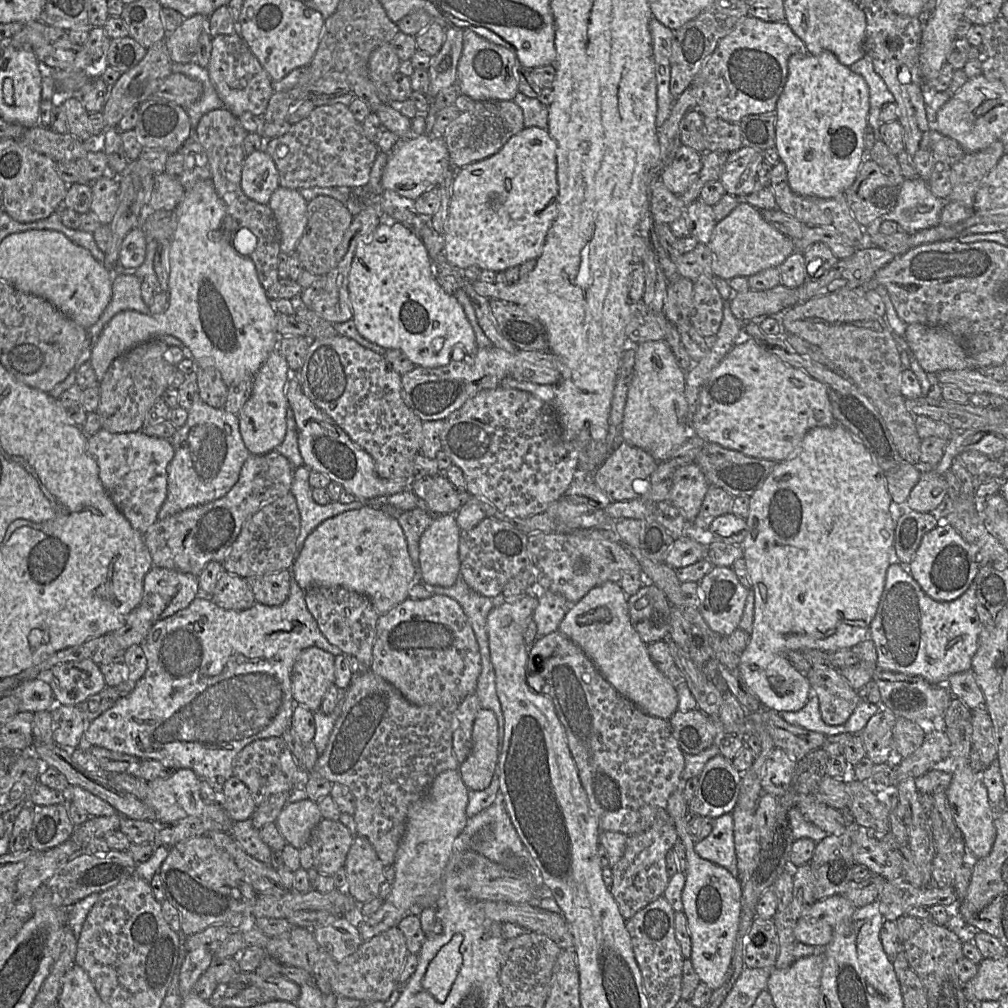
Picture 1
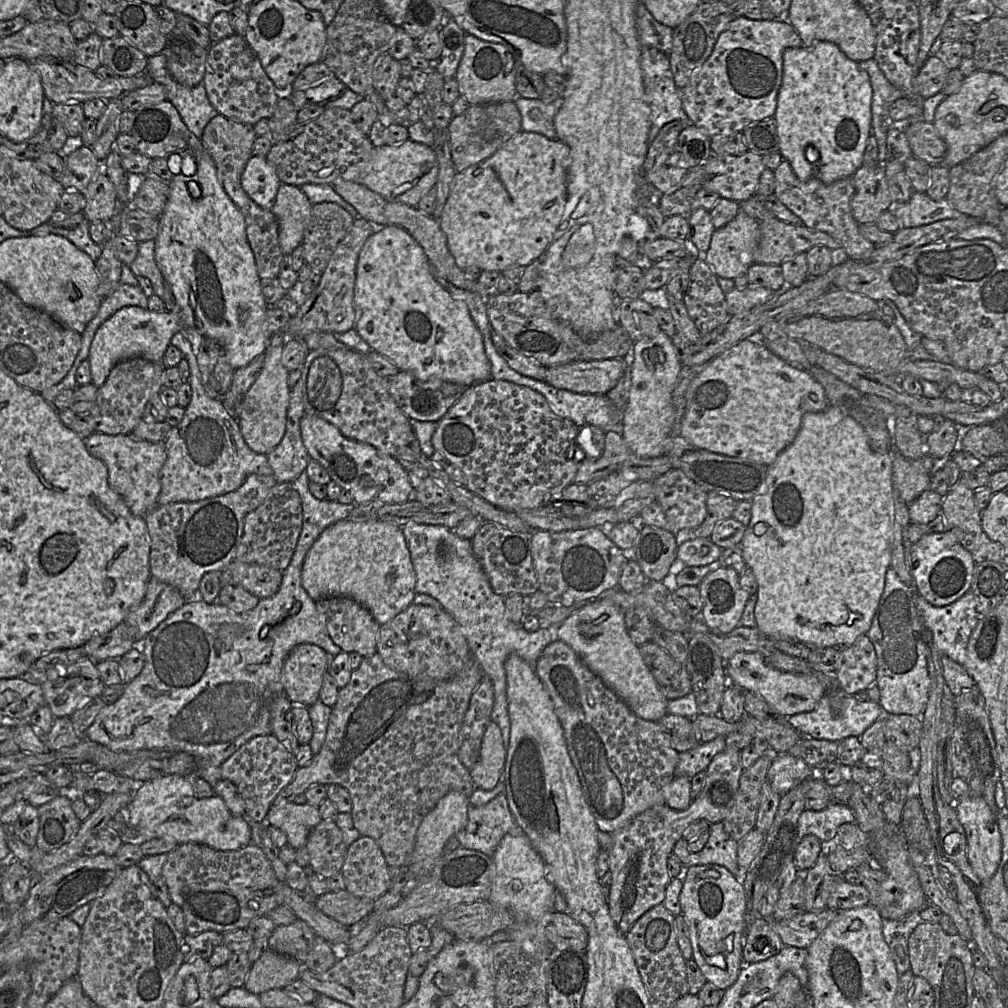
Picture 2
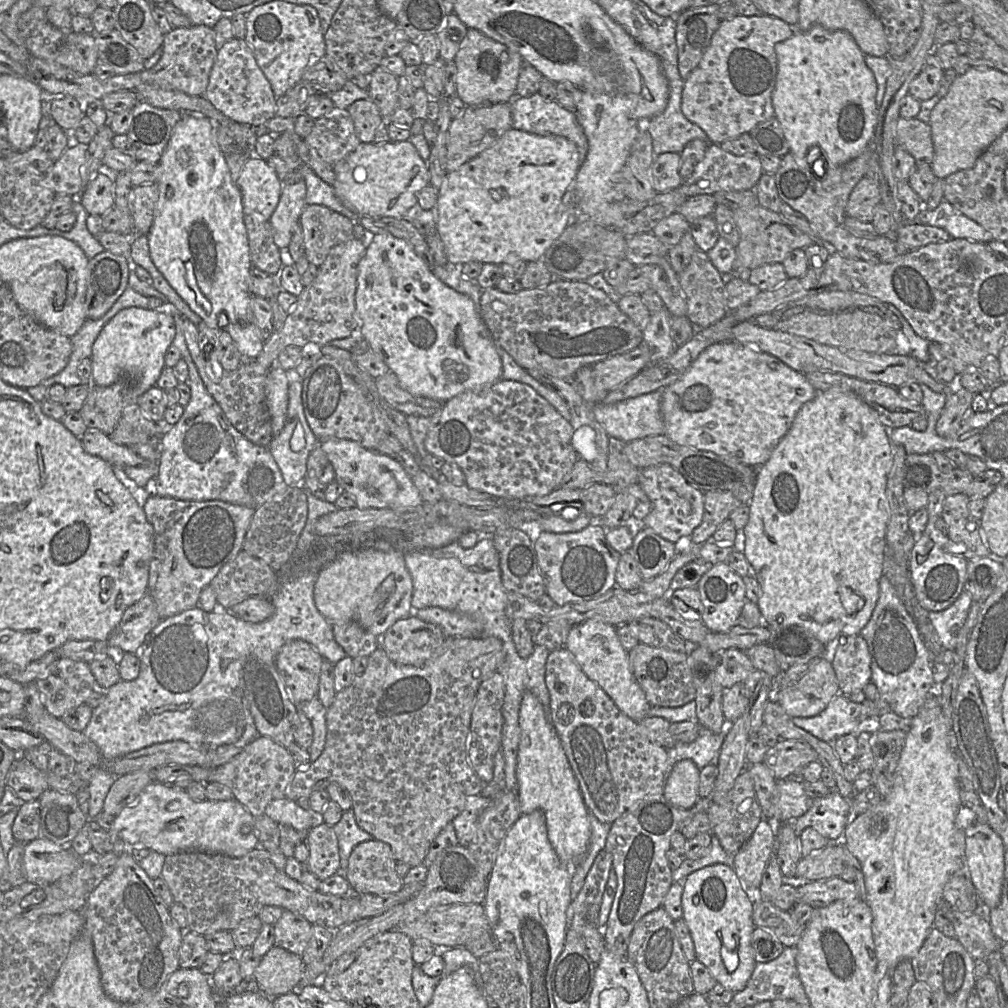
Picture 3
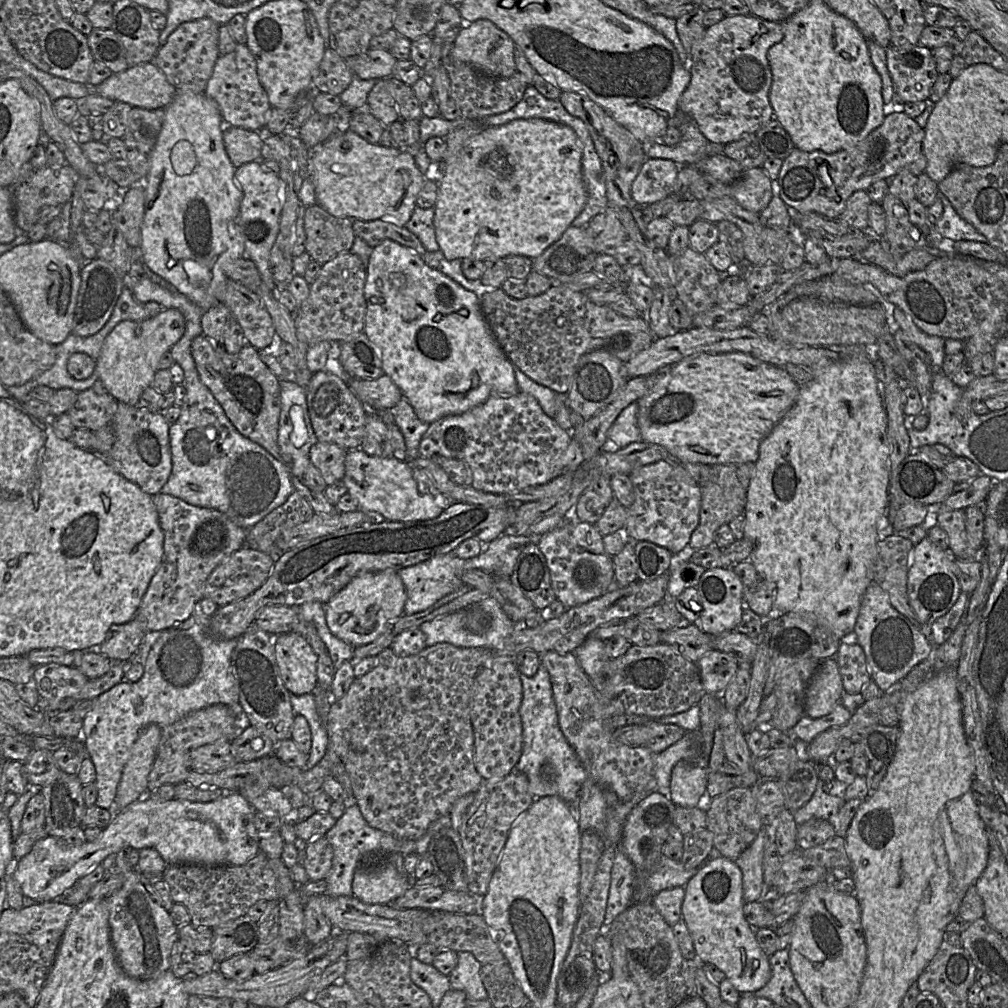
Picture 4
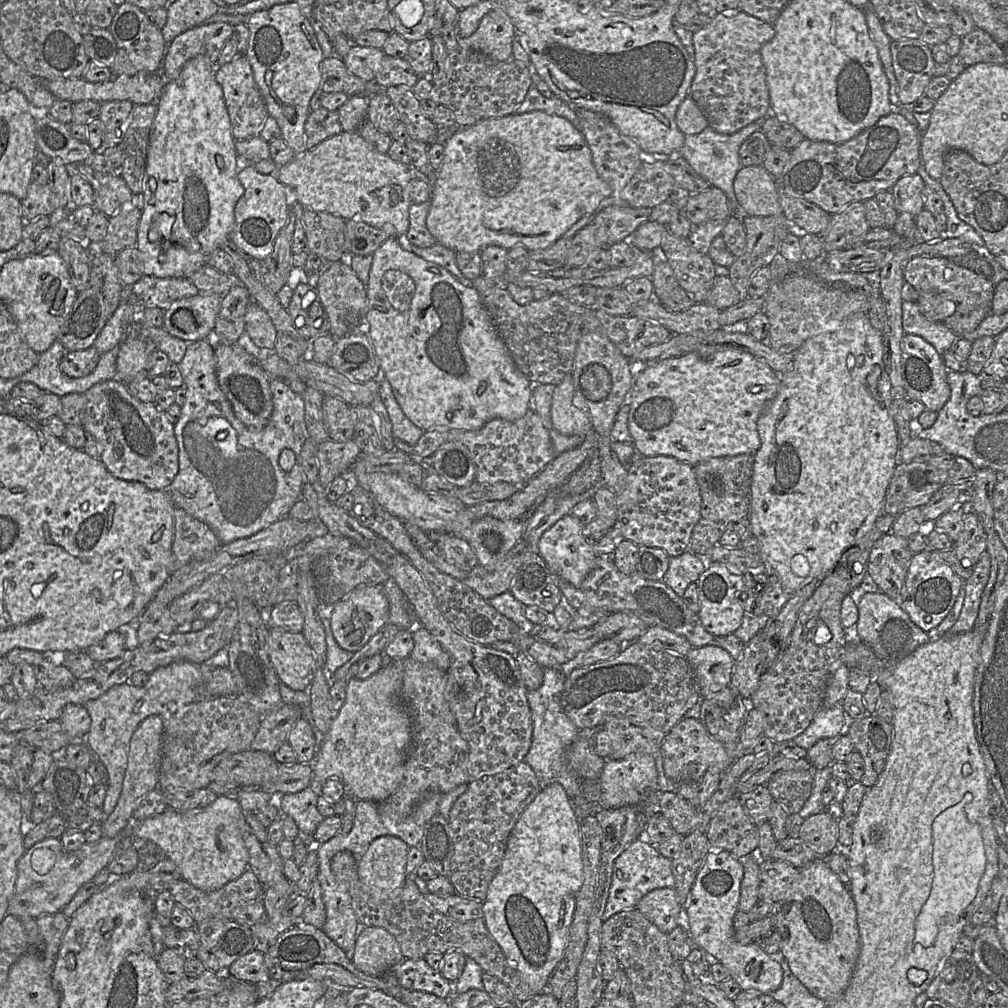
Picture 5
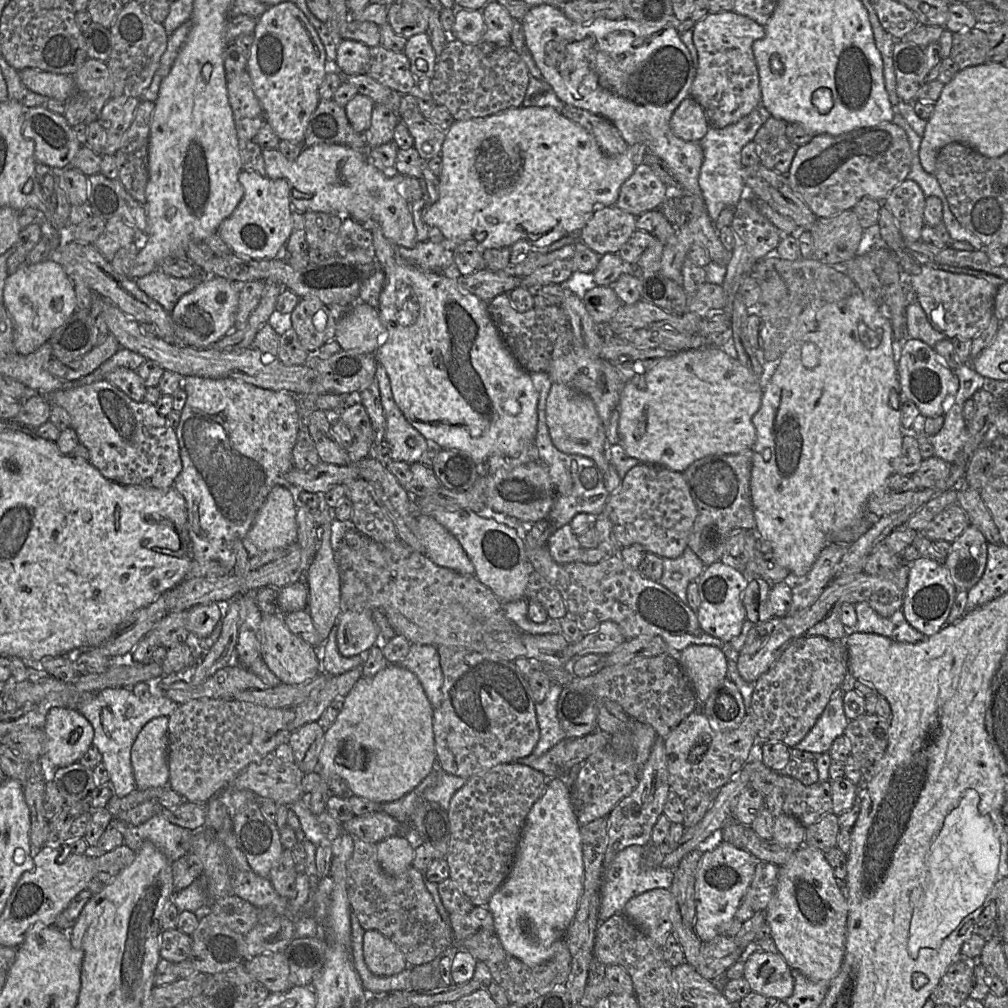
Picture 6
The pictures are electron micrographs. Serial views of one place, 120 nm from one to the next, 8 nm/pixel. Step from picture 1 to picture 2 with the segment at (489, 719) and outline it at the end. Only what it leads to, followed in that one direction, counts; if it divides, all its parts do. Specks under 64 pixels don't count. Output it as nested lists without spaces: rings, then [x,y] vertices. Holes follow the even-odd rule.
[[[491,720],[482,738],[479,759],[469,771],[475,787],[490,791],[502,781],[505,759],[500,728]]]

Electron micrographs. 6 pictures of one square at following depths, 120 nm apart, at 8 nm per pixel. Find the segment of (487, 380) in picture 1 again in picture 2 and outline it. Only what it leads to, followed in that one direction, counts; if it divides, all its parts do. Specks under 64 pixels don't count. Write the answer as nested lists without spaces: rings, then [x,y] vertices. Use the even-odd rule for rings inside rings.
[[[626,359],[574,361],[546,367],[545,382],[580,394],[606,395],[623,376]],[[409,371],[388,377],[388,390],[410,420],[438,422],[468,387],[440,379],[421,381]]]

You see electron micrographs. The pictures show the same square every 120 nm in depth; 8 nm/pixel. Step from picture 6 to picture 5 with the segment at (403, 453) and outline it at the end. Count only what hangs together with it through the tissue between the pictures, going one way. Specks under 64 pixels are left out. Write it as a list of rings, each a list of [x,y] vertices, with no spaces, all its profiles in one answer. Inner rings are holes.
[[[380,368],[377,376],[372,380],[376,380],[379,383],[379,397],[386,407],[391,420],[393,437],[413,447],[424,431],[413,424],[403,413],[393,395],[390,383],[383,377]]]

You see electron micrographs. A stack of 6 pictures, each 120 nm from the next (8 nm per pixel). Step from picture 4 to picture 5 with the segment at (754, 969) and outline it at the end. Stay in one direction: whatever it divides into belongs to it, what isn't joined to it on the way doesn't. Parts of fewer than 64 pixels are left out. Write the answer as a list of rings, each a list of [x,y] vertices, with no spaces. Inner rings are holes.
[[[710,850],[685,902],[685,913],[694,941],[727,968],[730,979],[734,979],[741,990],[769,994],[782,984],[783,970],[780,963],[771,959],[755,943],[741,945],[734,938],[733,919],[739,910],[743,875],[743,864],[738,858],[725,850]]]

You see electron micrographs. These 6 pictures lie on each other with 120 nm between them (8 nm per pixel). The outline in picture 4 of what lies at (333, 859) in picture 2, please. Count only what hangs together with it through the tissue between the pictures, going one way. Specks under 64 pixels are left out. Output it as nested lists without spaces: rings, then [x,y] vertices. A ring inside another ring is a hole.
[[[325,836],[317,837],[307,843],[306,860],[303,864],[309,881],[326,878],[332,867],[333,848]]]

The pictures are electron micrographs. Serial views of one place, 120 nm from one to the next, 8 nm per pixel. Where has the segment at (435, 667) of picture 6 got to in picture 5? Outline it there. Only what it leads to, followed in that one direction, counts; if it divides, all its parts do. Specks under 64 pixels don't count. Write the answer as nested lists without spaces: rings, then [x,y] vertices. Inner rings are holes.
[[[417,625],[412,629],[414,647],[410,657],[419,662],[431,662],[438,668],[447,671],[450,666],[450,655],[442,648],[437,639],[424,627]]]

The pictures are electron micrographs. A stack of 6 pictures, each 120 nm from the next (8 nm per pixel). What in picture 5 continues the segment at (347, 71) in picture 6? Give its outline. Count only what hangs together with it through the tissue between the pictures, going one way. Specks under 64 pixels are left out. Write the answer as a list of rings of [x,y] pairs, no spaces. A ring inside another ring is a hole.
[[[353,44],[343,58],[347,69],[366,82],[375,82],[375,77],[381,69],[384,52],[374,47],[361,47]]]

